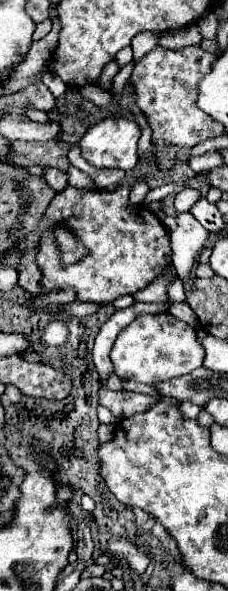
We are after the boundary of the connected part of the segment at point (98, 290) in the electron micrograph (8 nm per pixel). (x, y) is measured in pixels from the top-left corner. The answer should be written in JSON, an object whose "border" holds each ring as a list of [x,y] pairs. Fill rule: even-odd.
{"border":[[[125,184],[111,192],[67,186],[65,192],[51,200],[45,218],[49,218],[51,228],[43,230],[37,248],[41,292],[73,290],[79,302],[105,306],[113,304],[123,294],[143,290],[167,268],[165,256],[169,250],[169,232],[145,204],[129,204],[129,186]],[[55,228],[65,228],[77,236],[77,242],[87,250],[87,254],[69,266],[61,266],[61,250],[53,234]]]}

